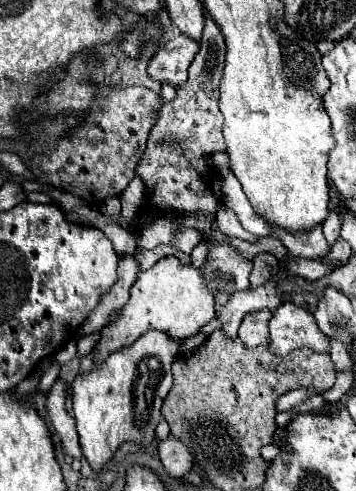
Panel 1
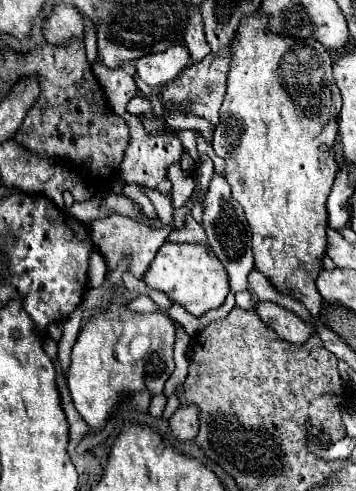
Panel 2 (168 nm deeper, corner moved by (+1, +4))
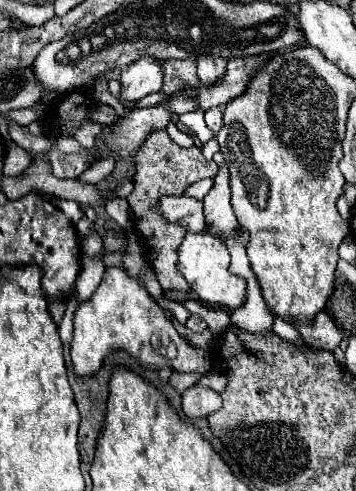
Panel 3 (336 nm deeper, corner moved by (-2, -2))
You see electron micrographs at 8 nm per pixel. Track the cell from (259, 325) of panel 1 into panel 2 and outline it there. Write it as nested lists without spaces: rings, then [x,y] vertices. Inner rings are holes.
[[[256,301],[254,311],[260,317],[260,321],[264,321],[284,341],[302,345],[302,341],[306,341],[314,333],[314,329],[306,325],[302,319],[298,319],[292,311],[272,301]]]

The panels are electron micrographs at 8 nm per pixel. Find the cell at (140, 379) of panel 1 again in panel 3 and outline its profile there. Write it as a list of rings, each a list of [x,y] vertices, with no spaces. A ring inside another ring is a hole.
[[[121,267],[105,269],[95,293],[77,305],[73,323],[75,329],[71,341],[71,359],[75,373],[81,377],[97,373],[111,349],[125,349],[145,365],[153,365],[157,369],[163,365],[171,365],[181,373],[203,373],[209,369],[209,353],[187,345],[175,331],[173,323],[165,317],[165,311],[157,305],[157,301],[135,277],[131,277]],[[161,353],[173,353],[173,357],[167,359]]]

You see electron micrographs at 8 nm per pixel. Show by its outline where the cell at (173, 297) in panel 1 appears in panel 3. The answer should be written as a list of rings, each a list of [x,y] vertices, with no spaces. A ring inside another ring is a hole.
[[[207,231],[187,233],[185,241],[179,247],[179,271],[189,281],[199,299],[211,307],[237,309],[245,303],[247,281],[229,271],[229,251],[223,243],[223,237],[219,235],[207,235]]]

